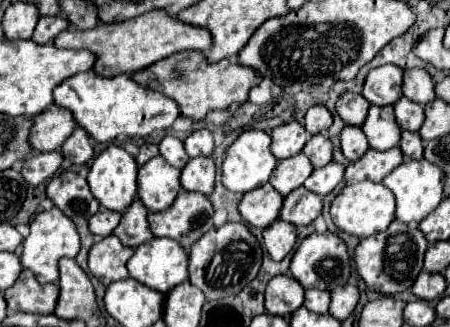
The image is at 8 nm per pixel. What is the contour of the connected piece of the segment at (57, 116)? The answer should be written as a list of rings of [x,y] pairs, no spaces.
[[[50,105],[44,113],[34,117],[32,147],[36,151],[60,151],[64,141],[76,129],[76,121],[68,109]]]

